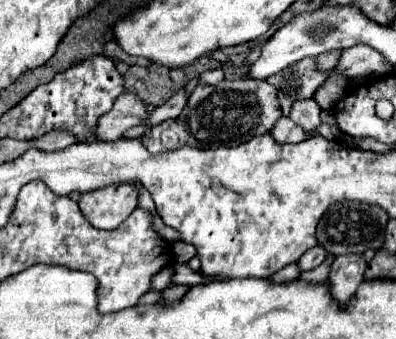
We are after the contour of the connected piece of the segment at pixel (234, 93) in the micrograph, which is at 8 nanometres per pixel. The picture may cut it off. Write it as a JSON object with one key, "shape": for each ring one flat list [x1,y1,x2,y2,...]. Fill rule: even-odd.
{"shape":[[221,80,215,86,199,84,189,96,187,106,181,116,165,120,163,124,149,128,145,132,145,146,149,152,169,152,181,146,193,148,219,148,219,146,237,146,253,136,263,136,273,128,281,116,281,106,277,100,277,90,263,80]]}

